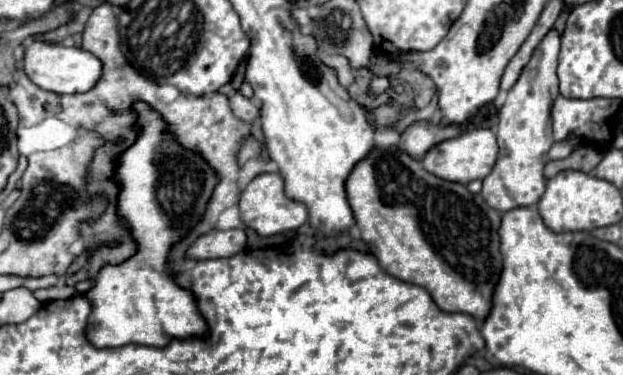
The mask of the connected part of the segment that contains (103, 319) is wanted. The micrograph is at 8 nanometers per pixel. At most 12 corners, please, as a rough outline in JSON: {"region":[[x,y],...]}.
{"region":[[148,102],[116,156],[116,214],[136,242],[86,298],[96,348],[208,336],[168,268],[220,176]]}

